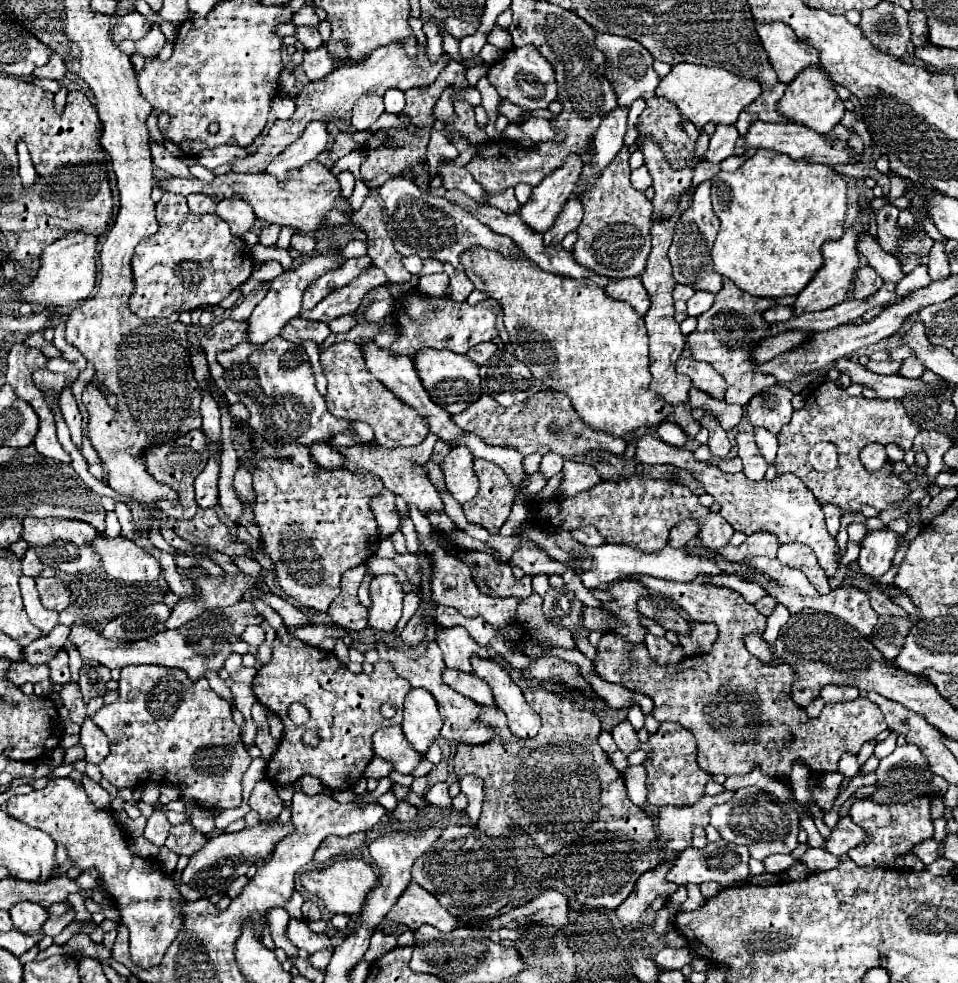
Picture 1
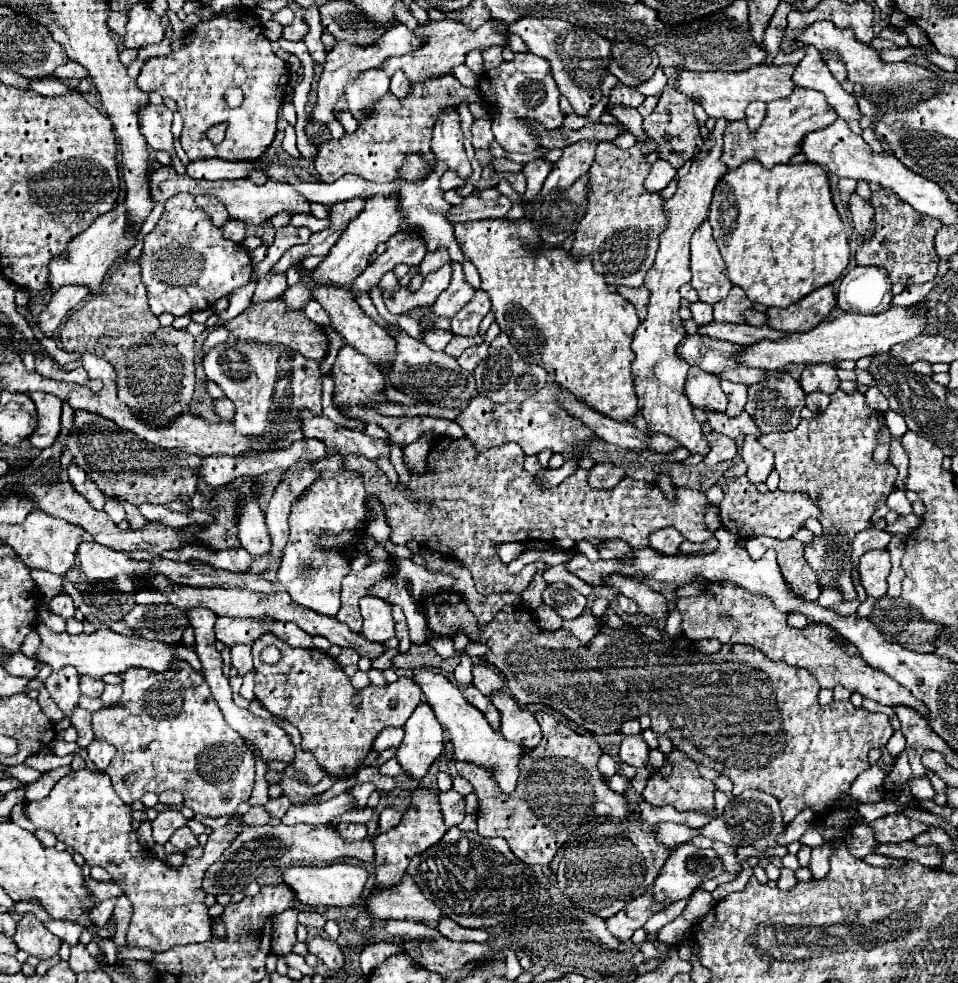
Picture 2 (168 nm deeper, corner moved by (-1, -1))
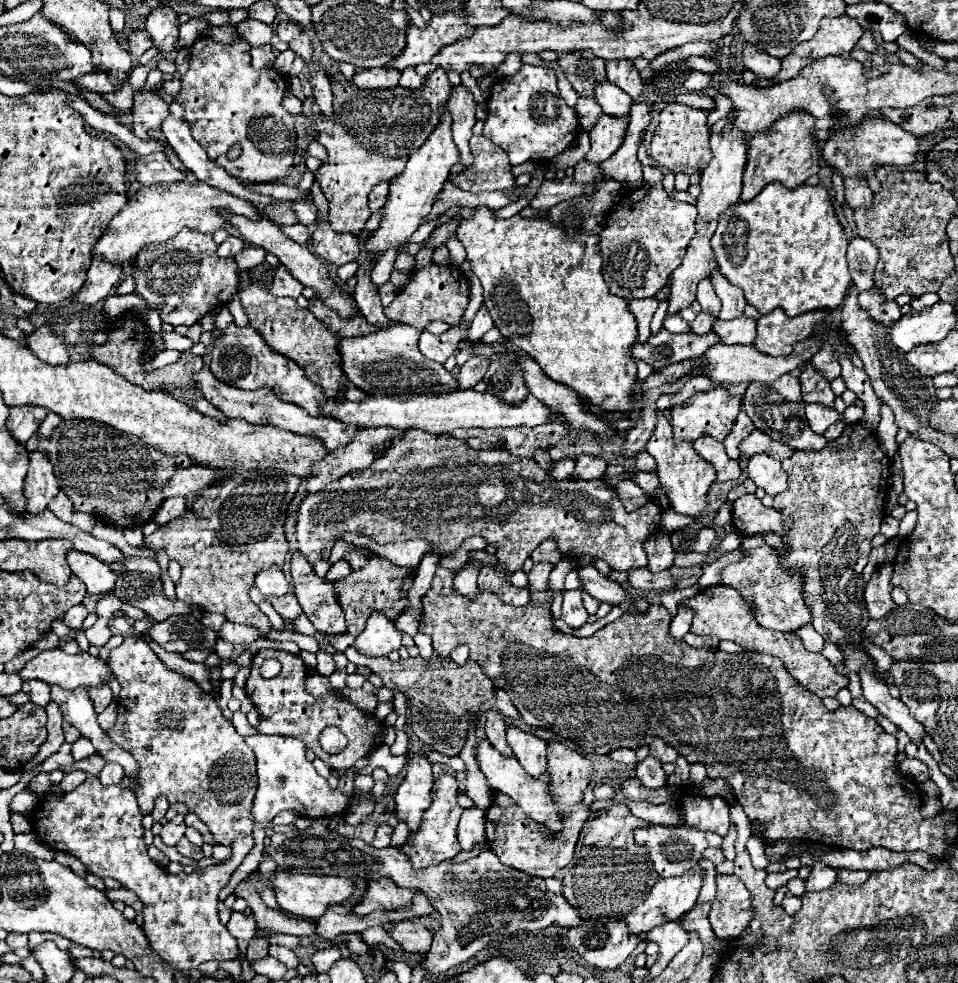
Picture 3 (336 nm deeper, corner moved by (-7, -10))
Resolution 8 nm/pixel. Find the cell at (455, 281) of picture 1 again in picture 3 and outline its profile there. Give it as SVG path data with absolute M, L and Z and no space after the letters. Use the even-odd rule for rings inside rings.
M461 324L451 326L449 332L441 334L441 336L433 336L429 332L421 332L419 338L419 350L427 360L433 362L445 362L457 348L457 344L467 338L467 328L463 328Z

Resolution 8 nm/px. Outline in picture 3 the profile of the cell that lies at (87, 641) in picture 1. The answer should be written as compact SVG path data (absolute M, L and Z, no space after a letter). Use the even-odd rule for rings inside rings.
M59 648L39 652L19 670L21 680L41 680L49 686L73 690L77 686L95 686L109 682L111 668L107 662L93 658L89 652L71 656Z

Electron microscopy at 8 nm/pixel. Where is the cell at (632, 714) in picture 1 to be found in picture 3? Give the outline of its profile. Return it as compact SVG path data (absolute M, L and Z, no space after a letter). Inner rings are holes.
M629 748L609 752L609 758L611 758L613 762L623 764L623 766L635 766L635 764L637 764L637 760L635 760L635 750L629 750Z

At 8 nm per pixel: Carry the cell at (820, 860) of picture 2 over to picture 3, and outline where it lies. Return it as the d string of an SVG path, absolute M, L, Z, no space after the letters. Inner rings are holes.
M815 862L811 868L809 878L805 880L805 890L807 892L819 892L831 888L831 884L837 882L837 870L831 866L825 866L823 862Z

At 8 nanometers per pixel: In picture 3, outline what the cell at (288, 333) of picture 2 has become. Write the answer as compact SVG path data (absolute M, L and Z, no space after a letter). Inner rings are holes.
M251 284L249 288L239 292L241 304L249 316L249 324L261 332L261 336L267 340L267 344L291 358L299 368L303 368L305 376L313 382L319 384L325 392L327 398L335 398L339 386L345 382L343 370L341 370L341 356L337 352L337 340L327 328L323 328L323 322L315 320L309 310L303 310L297 306L293 298L279 298L261 288L259 284Z

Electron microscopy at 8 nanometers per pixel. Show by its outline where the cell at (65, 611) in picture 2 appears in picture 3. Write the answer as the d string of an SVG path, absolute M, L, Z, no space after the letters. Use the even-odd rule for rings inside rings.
M79 604L79 606L73 606L73 608L69 608L69 610L65 612L63 622L65 622L69 628L73 628L73 630L81 630L85 616L87 616L87 608L85 608L83 604Z

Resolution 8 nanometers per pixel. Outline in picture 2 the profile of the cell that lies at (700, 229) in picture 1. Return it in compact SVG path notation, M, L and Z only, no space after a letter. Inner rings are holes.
M705 219L691 237L691 285L699 293L699 299L715 305L729 295L733 287L723 275L721 253L713 239L713 227Z

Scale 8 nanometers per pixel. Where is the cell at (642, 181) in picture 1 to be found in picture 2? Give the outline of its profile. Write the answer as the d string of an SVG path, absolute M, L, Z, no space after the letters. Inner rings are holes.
M657 159L653 165L651 165L651 171L649 171L649 177L645 179L645 189L647 191L661 191L667 187L667 183L675 177L675 169L669 167L667 161L663 159Z

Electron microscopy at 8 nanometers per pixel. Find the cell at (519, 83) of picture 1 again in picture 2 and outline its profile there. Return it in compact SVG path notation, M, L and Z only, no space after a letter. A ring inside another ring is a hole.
M531 51L515 53L513 61L503 61L499 67L479 75L479 91L483 101L489 105L494 139L505 151L531 153L539 147L537 137L532 130L525 127L527 119L541 121L547 129L561 127L565 115L559 111L559 89L551 75L551 67L545 59L533 55Z

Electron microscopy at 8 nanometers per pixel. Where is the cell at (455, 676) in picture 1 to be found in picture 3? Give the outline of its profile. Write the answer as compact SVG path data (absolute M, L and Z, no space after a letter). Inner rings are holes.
M499 712L485 714L485 732L487 732L487 740L491 742L491 746L495 750L501 752L501 756L507 756L507 758L513 756L509 744L505 742L505 722Z

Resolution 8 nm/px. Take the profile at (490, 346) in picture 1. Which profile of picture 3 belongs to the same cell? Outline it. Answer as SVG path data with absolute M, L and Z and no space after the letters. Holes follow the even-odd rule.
M471 356L457 374L457 386L459 388L473 388L477 382L483 380L483 374L487 372L491 360L483 356Z

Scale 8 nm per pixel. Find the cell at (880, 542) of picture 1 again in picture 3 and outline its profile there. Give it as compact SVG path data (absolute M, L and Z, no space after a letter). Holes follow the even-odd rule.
M891 564L879 566L865 586L865 602L867 602L869 618L873 620L883 618L887 612L895 608L895 602L891 600L891 590L893 590L891 572L893 572Z

